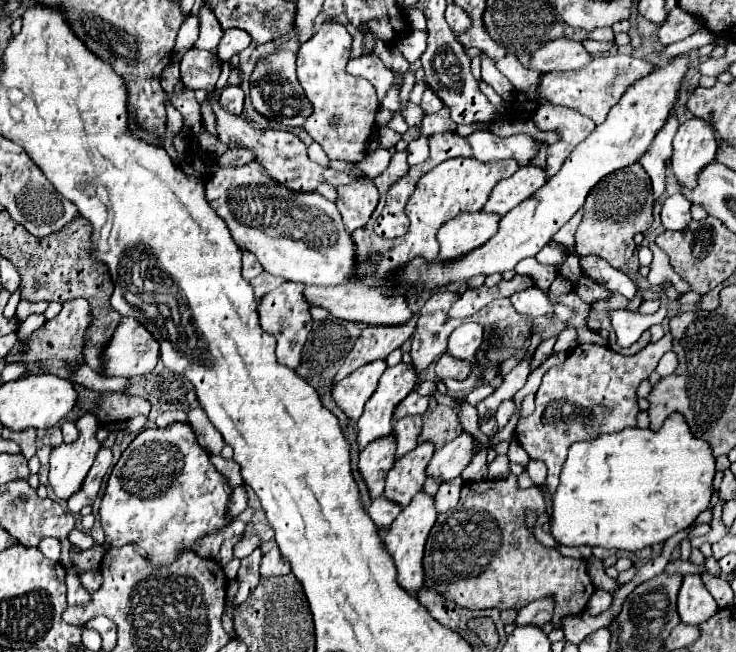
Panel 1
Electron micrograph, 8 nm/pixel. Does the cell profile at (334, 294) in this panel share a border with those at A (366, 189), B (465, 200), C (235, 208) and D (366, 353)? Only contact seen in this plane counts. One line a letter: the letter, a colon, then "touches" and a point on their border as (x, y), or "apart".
A: apart
B: touches (377, 289)
C: touches (328, 285)
D: touches (391, 326)

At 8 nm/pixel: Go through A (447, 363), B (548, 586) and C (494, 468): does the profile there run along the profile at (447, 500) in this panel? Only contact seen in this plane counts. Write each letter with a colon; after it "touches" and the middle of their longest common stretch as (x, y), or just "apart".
A: apart
B: touches (457, 501)
C: apart

